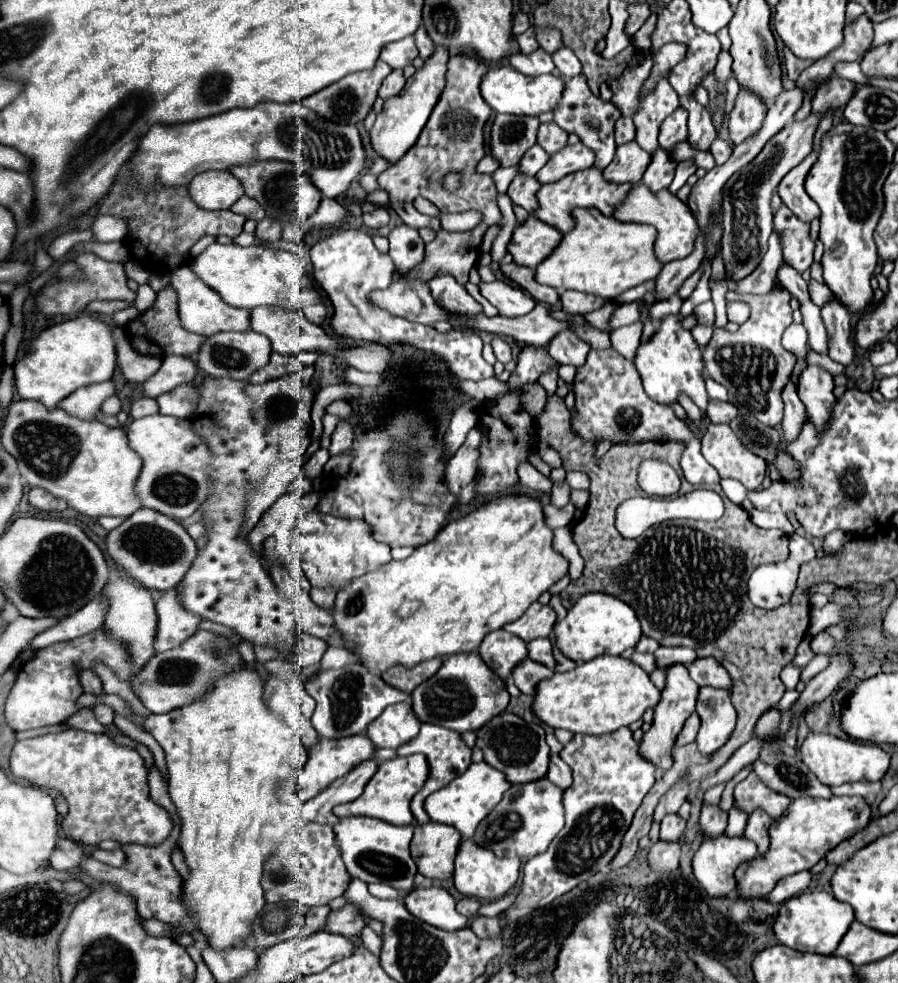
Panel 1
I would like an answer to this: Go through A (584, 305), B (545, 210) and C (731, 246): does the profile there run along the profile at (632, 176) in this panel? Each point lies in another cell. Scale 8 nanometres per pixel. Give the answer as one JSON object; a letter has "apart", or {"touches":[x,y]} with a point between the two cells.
{"A":"apart","B":{"touches":[612,182]},"C":"apart"}

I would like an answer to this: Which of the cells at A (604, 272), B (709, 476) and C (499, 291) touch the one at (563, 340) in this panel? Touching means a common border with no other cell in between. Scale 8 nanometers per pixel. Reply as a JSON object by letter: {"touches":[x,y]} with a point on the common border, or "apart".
{"A":"apart","B":{"touches":[586,359]},"C":"apart"}

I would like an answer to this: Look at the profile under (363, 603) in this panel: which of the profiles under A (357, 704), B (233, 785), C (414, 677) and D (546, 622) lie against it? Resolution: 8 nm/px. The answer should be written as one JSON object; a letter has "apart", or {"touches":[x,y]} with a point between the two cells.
{"A":{"touches":[370,670]},"B":"apart","C":{"touches":[411,666]},"D":{"touches":[520,616]}}

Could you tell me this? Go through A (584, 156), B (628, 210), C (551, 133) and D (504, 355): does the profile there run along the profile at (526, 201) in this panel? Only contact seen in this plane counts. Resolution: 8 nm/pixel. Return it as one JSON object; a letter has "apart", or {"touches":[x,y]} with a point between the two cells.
{"A":{"touches":[538,180]},"B":"apart","C":"apart","D":"apart"}

